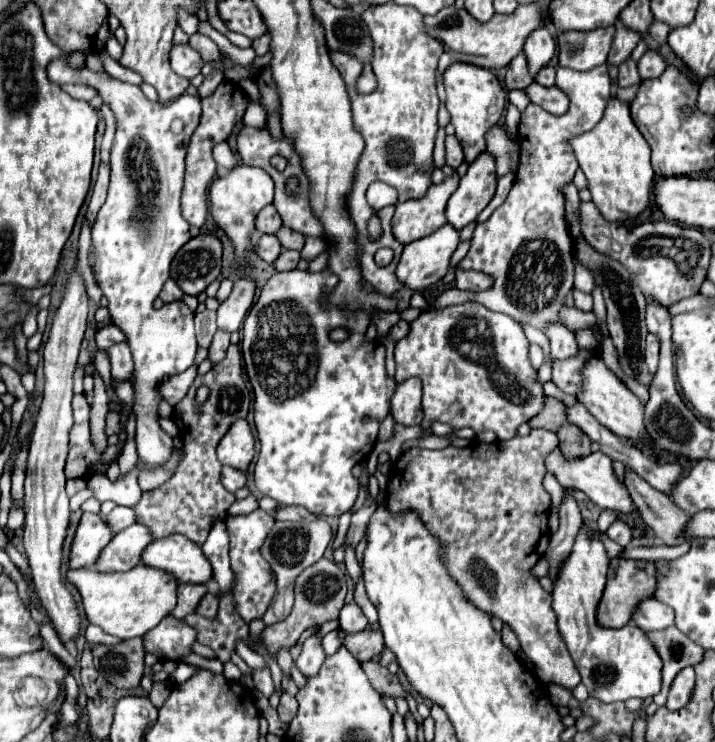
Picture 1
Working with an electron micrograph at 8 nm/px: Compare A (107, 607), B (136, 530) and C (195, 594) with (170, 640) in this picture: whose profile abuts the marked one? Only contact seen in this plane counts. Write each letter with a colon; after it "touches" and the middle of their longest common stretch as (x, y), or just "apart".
A: touches (156, 625)
B: apart
C: touches (175, 617)

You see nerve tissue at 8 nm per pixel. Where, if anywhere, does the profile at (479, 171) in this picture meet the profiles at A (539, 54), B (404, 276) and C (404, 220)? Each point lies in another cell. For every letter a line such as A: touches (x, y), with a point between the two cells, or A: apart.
A: apart
B: touches (452, 226)
C: touches (448, 199)

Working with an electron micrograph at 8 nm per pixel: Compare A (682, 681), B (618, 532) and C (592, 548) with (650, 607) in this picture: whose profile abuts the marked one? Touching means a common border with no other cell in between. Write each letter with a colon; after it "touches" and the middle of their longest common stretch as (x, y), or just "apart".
A: apart
B: apart
C: touches (637, 626)

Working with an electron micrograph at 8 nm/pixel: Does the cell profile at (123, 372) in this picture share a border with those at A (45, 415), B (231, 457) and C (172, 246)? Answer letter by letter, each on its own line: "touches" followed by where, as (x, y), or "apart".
A: apart
B: apart
C: touches (132, 360)

